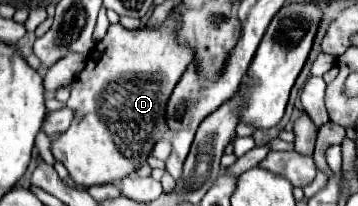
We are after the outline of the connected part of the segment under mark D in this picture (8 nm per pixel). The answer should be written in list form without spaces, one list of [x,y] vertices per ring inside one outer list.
[[[167,16],[167,20],[157,30],[127,30],[121,24],[111,24],[105,38],[95,44],[91,56],[85,62],[85,68],[75,78],[71,98],[67,100],[67,106],[75,108],[77,116],[71,128],[61,134],[61,138],[51,146],[53,156],[65,164],[65,168],[69,170],[69,178],[77,188],[113,184],[135,174],[147,162],[155,142],[167,132],[167,100],[171,98],[171,92],[187,66],[193,62],[191,48],[181,48],[177,44],[173,28],[175,16]]]

